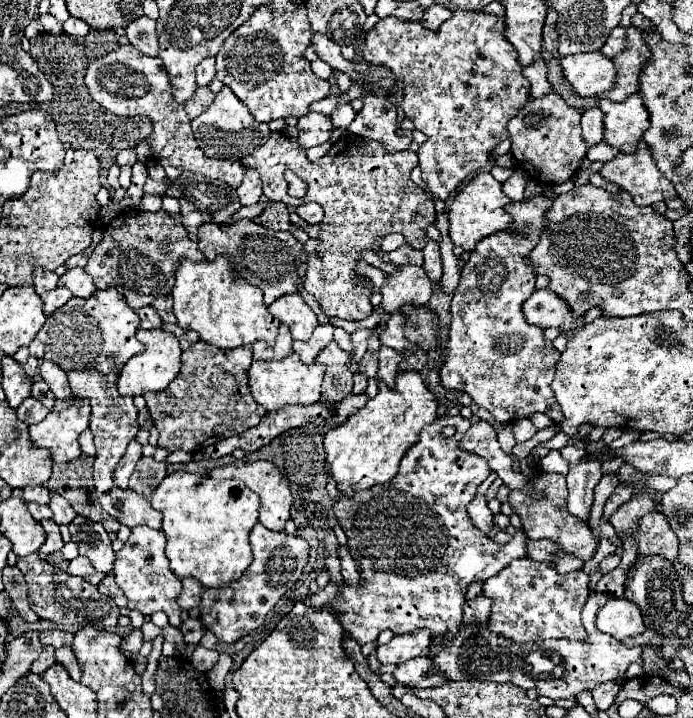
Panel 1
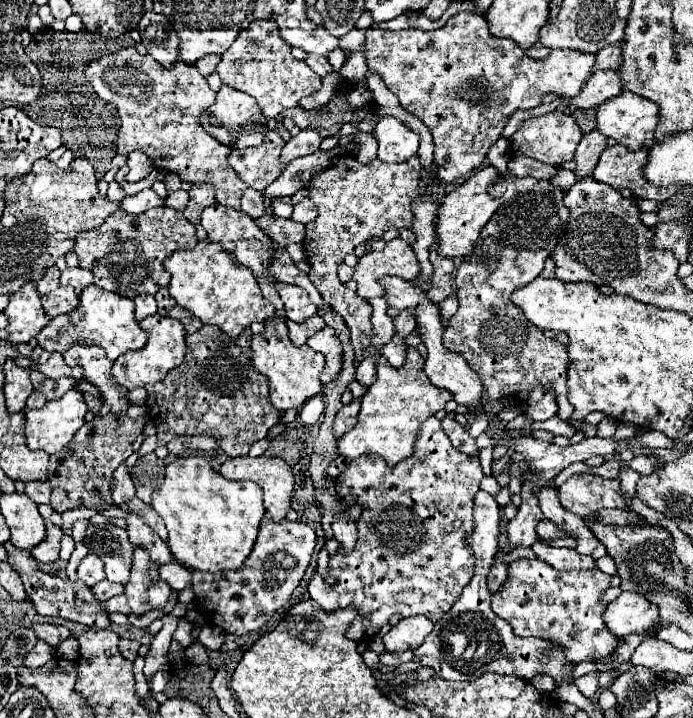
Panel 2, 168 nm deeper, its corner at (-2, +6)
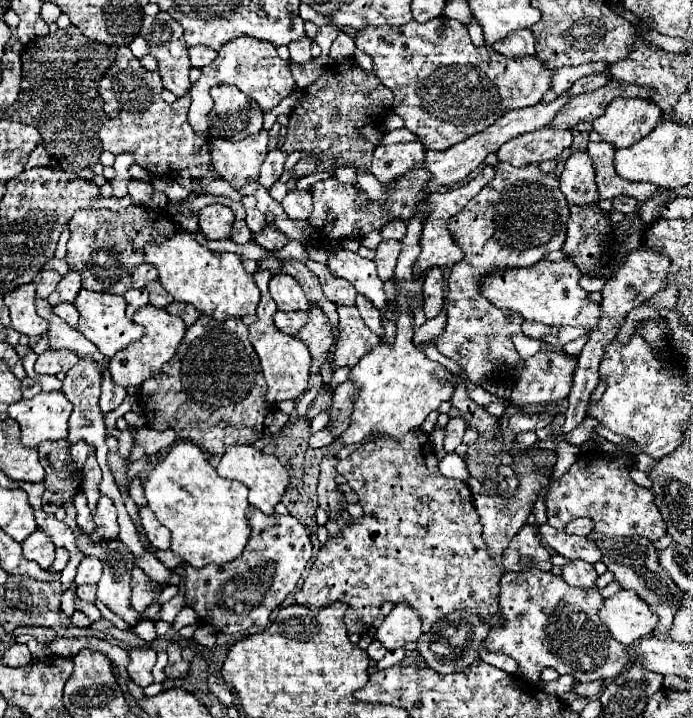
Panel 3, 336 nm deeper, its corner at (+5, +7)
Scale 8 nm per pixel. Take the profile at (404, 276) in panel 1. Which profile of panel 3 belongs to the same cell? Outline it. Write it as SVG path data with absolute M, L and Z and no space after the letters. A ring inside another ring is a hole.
M382 241L376 249L374 263L378 265L378 277L384 283L394 279L394 267L396 267L396 259L398 259L400 249L402 249L400 241Z

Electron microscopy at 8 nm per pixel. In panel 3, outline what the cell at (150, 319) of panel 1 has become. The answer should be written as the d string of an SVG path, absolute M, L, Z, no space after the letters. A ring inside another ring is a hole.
M142 287L142 289L128 289L124 293L124 299L128 301L128 309L126 309L126 317L132 319L132 315L136 313L136 309L144 307L148 303L148 291Z

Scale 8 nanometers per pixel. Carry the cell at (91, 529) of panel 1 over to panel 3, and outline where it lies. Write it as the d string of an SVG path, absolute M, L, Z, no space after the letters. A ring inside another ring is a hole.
M76 535L76 541L78 541L78 547L82 549L84 555L98 555L104 561L104 573L102 573L102 579L98 583L98 595L96 597L110 611L114 611L118 617L122 617L130 627L134 627L142 619L142 615L138 611L134 611L130 605L130 573L134 567L132 551L122 541L102 541L102 543L94 545L90 541L90 535Z

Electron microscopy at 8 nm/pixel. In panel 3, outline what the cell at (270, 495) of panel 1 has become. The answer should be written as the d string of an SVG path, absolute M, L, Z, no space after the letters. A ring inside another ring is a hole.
M232 445L224 451L218 467L216 467L218 475L224 479L236 479L240 483L244 483L248 487L248 503L256 509L260 509L262 513L272 513L274 505L280 501L280 497L284 495L290 477L288 471L282 467L282 463L274 457L274 455L266 455L262 451L258 451L254 445L244 447L244 445Z

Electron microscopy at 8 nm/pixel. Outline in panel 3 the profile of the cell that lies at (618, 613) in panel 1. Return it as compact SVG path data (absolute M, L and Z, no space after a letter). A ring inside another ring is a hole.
M618 591L604 599L600 619L610 629L612 637L622 645L632 645L650 635L658 625L658 615L632 591Z

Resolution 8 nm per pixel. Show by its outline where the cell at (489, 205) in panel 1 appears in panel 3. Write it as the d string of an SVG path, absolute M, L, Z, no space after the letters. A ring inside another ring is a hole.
M484 165L482 173L476 175L468 185L464 185L464 187L460 187L460 189L448 189L446 193L444 193L444 191L436 191L436 193L432 193L432 195L428 197L428 201L426 201L426 205L424 205L426 217L424 217L424 227L422 227L422 235L420 235L420 247L422 247L422 251L420 251L420 255L418 255L418 259L416 259L414 267L412 267L414 277L420 277L420 279L422 279L428 269L432 269L432 267L450 267L450 265L454 265L454 263L458 263L458 261L462 259L462 249L454 243L454 239L452 239L452 235L450 235L446 223L448 223L448 219L450 219L452 215L460 213L460 211L466 207L466 203L468 203L486 183L492 181L492 177L494 177L494 169L492 169L490 165Z

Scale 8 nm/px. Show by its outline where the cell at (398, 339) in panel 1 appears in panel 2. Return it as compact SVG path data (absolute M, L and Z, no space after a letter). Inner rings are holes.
M373 298L373 300L369 300L369 304L373 304L373 334L369 336L369 342L373 346L383 346L395 334L393 318L387 314L385 298Z

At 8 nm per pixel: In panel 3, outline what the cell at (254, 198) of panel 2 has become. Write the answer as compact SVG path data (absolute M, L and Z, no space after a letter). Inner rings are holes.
M248 213L246 215L246 225L248 225L248 229L252 233L260 233L264 229L264 225L266 225L264 213Z

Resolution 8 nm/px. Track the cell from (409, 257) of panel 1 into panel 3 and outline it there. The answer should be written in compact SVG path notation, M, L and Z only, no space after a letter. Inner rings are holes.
M392 219L384 229L382 229L382 239L402 239L406 235L406 223L400 219Z

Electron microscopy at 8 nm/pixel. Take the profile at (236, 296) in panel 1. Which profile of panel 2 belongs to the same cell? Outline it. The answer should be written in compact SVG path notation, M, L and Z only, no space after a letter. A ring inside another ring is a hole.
M199 242L193 250L177 250L167 258L165 270L171 274L169 292L177 304L187 308L203 324L221 328L231 340L253 322L265 324L275 314L275 306L263 298L251 270L239 266L239 262L235 262L235 258L231 258L231 254L218 243Z

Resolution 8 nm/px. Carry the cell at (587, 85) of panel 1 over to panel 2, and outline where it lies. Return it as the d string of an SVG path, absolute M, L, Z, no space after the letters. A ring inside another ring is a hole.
M459 12L455 16L451 16L447 20L447 24L443 28L437 28L437 30L431 30L431 32L425 32L425 30L397 30L397 32L391 32L391 30L381 30L381 28L369 28L367 30L367 40L365 40L365 50L367 50L367 70L371 74L377 74L383 78L385 86L399 98L401 106L415 114L431 132L433 136L433 142L435 142L435 166L437 166L437 178L443 182L443 184L449 184L457 178L463 178L467 176L471 170L479 168L487 156L487 150L501 138L501 132L503 132L503 126L507 124L509 116L517 110L529 110L529 108L535 108L541 104L541 96L547 94L547 92L555 92L559 96L567 96L567 98L573 98L581 92L581 86L587 84L587 80L593 76L593 66L595 66L595 54L583 54L579 50L553 50L553 54L549 54L549 58L545 60L533 60L533 58L527 58L527 54L511 40L511 38L497 38L491 34L489 30L489 22L485 16L481 14L473 14L473 12Z

